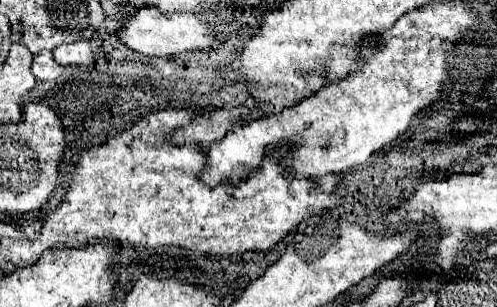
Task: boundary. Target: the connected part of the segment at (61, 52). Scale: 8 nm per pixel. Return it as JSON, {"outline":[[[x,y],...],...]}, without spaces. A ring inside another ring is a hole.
{"outline":[[[77,41],[71,45],[61,45],[53,51],[57,63],[63,66],[77,65],[90,67],[93,63],[93,49],[87,41]]]}

